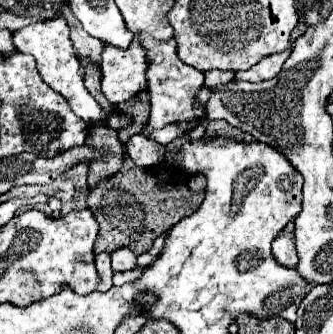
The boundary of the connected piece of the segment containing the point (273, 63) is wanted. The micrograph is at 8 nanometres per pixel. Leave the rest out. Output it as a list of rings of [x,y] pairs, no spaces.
[[[304,25],[296,27],[296,31],[291,33],[290,47],[288,47],[286,51],[268,55],[266,59],[262,59],[260,63],[256,63],[254,67],[250,67],[248,71],[236,72],[234,77],[235,80],[258,83],[260,81],[264,81],[264,79],[272,79],[274,75],[278,75],[278,73],[280,73],[280,69],[282,69],[282,65],[284,65],[284,61],[286,61],[291,53],[292,45],[294,44],[294,37],[302,35],[302,31],[304,31]]]

